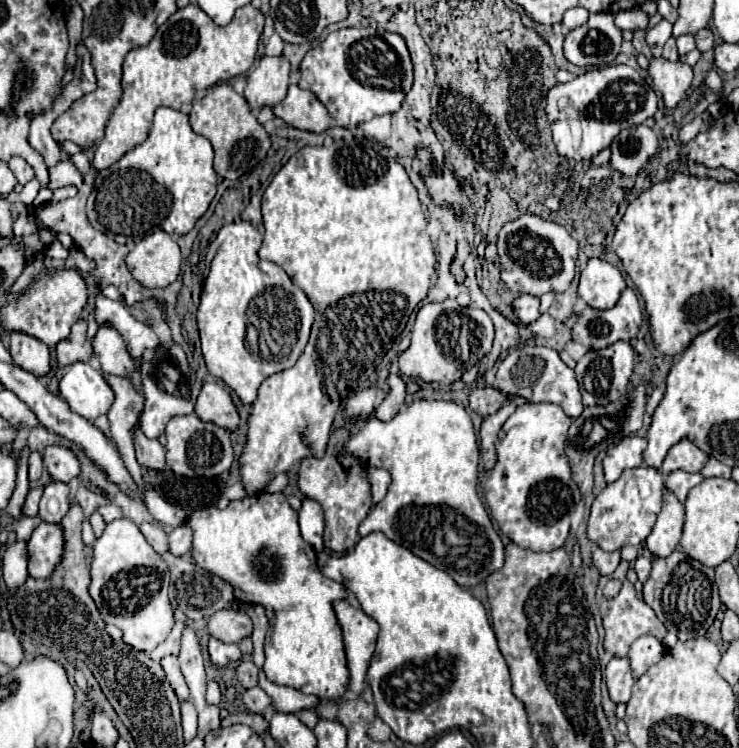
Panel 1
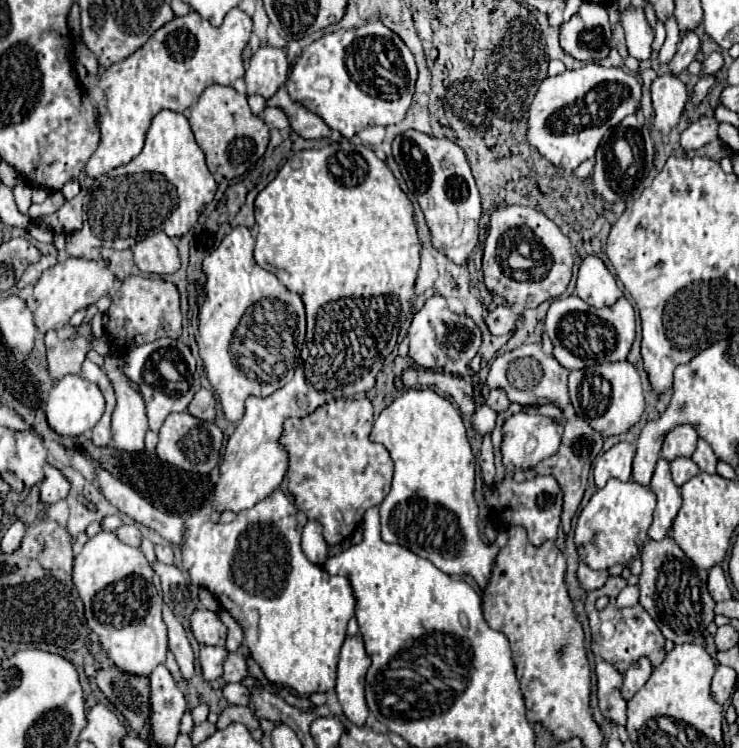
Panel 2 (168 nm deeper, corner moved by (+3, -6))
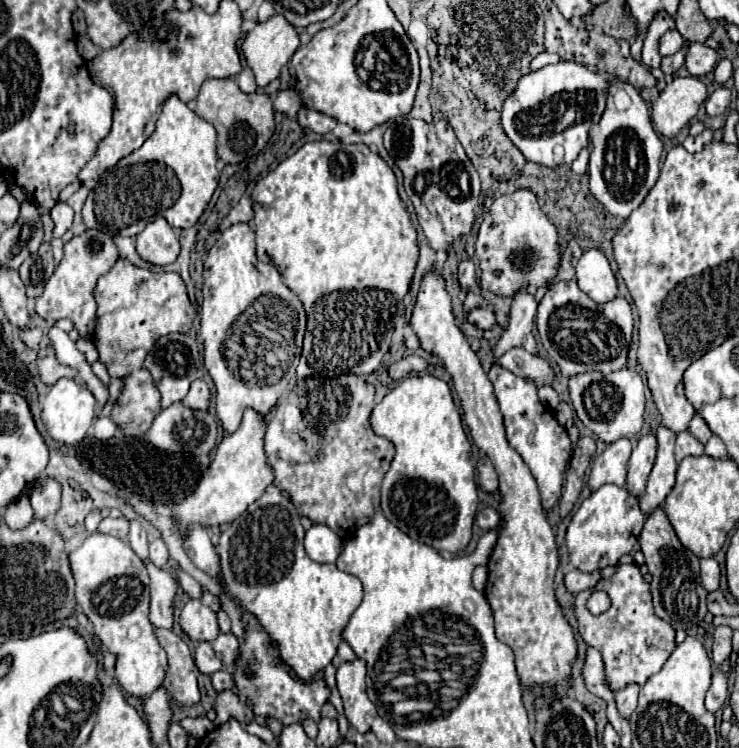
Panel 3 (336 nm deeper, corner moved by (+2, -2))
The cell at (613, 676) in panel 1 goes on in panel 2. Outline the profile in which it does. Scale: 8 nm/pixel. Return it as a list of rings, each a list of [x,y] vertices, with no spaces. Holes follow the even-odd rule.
[[[597,663],[597,699],[599,709],[605,717],[609,717],[613,723],[625,725],[627,719],[627,701],[621,695],[623,675],[611,665],[611,663]]]

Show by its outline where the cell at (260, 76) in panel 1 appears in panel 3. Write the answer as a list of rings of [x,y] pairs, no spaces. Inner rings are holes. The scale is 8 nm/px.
[[[272,15],[270,19],[256,23],[250,33],[246,33],[242,41],[242,53],[246,57],[248,67],[254,71],[256,85],[266,87],[270,81],[274,81],[280,75],[280,69],[288,63],[288,59],[294,55],[294,51],[300,45],[298,31],[284,19],[284,15]]]

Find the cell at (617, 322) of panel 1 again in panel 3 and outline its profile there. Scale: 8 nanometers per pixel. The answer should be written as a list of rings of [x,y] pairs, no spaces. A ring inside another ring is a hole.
[[[576,279],[556,281],[548,287],[538,303],[536,327],[540,341],[552,361],[558,363],[562,375],[582,375],[588,371],[618,371],[626,367],[628,345],[632,339],[632,309],[624,297],[616,297],[602,307],[580,291]]]

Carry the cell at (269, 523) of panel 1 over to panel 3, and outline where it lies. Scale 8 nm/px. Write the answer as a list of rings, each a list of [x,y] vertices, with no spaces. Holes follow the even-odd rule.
[[[270,485],[258,501],[232,521],[228,531],[220,535],[216,551],[220,555],[224,591],[244,611],[256,615],[272,643],[280,649],[282,661],[290,665],[300,679],[310,681],[334,659],[338,643],[342,641],[342,629],[362,601],[362,583],[354,575],[340,571],[336,565],[320,565],[306,555],[300,515],[292,501],[276,485]]]

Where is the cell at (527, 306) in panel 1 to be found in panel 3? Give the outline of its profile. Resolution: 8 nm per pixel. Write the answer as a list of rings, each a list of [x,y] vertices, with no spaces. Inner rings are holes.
[[[472,309],[468,313],[468,321],[478,329],[490,329],[496,325],[496,315],[492,309]]]

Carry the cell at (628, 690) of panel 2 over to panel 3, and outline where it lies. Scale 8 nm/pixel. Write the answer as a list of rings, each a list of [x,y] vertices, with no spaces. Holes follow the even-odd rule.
[[[628,685],[616,693],[616,707],[624,719],[632,715],[636,705],[638,705],[638,685]]]

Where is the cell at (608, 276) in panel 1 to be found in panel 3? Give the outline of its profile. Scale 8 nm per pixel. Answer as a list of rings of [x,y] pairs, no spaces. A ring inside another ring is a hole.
[[[588,249],[576,265],[576,279],[580,289],[596,303],[608,303],[618,295],[616,277],[608,259],[598,249]]]

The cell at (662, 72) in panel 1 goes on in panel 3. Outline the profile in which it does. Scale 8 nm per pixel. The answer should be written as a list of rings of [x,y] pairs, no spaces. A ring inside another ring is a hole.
[[[674,77],[652,105],[652,123],[664,137],[676,137],[706,101],[708,89],[698,77]]]

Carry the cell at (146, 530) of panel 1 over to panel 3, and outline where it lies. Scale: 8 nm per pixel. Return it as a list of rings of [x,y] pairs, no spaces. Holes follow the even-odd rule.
[[[106,517],[100,521],[98,533],[108,533],[108,535],[114,535],[118,539],[126,539],[128,537],[128,521],[124,517],[120,519],[112,519],[112,517]]]

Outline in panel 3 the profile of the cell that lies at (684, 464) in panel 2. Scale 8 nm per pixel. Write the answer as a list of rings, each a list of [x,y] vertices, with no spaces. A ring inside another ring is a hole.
[[[682,431],[676,437],[676,463],[680,463],[684,457],[688,455],[702,455],[704,453],[704,445],[692,437],[690,431]]]

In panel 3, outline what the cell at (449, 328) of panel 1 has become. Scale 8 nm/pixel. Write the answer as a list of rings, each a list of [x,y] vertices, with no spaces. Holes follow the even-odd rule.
[[[430,271],[422,277],[410,327],[420,337],[422,349],[444,361],[446,371],[452,375],[456,393],[460,395],[464,421],[470,429],[470,435],[478,449],[492,459],[500,477],[498,511],[504,525],[488,561],[488,583],[484,589],[484,595],[494,611],[496,637],[514,651],[516,671],[524,687],[534,683],[550,685],[562,697],[564,681],[570,677],[570,661],[576,657],[576,639],[552,589],[558,567],[554,533],[546,521],[544,509],[540,505],[540,493],[532,473],[528,471],[528,465],[506,441],[502,415],[492,393],[492,383],[486,377],[476,353],[470,349],[466,337],[454,323],[450,293],[446,291],[446,283],[440,273]]]

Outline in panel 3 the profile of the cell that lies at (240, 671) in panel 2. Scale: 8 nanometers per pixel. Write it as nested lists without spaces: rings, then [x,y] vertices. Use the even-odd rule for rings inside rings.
[[[220,633],[220,635],[214,639],[212,647],[214,647],[216,657],[218,657],[222,663],[226,663],[226,665],[232,665],[232,663],[234,663],[234,659],[236,659],[236,655],[238,655],[238,639],[234,637],[234,633]]]

